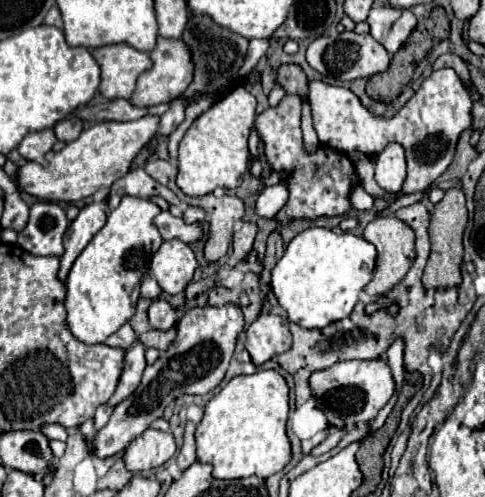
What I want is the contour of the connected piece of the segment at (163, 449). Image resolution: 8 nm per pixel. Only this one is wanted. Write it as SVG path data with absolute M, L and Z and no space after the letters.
M147 428L127 446L123 460L127 464L127 470L141 472L165 464L175 454L175 450L177 448L171 432Z

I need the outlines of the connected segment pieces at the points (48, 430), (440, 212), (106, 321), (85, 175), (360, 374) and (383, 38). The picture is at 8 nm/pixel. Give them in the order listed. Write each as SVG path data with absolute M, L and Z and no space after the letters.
M43 424L41 432L49 438L49 440L67 440L67 432L63 426L59 424Z
M451 188L445 192L445 198L435 204L429 224L431 236L431 256L425 266L423 286L425 288L453 288L461 284L461 262L463 262L463 230L467 226L467 208L465 208L465 194L461 188Z
M123 196L119 206L107 216L107 224L75 260L65 284L65 308L69 330L77 340L85 344L101 344L135 314L139 286L147 274L147 262L163 244L163 238L153 224L159 212L161 208L147 198Z
M147 114L131 122L99 122L81 132L81 136L69 142L61 152L49 152L47 164L27 162L19 168L17 186L33 194L39 200L51 202L79 202L93 196L99 188L109 188L115 180L129 172L133 158L149 140L159 132L159 116Z
M385 356L375 360L351 360L351 362L335 364L327 372L315 372L309 384L313 388L315 402L321 410L325 410L329 424L345 426L345 428L353 428L359 422L375 420L379 410L395 394L395 380Z
M373 6L367 22L375 40L379 40L391 54L401 48L401 44L409 38L411 30L417 26L417 18L411 10L391 6Z

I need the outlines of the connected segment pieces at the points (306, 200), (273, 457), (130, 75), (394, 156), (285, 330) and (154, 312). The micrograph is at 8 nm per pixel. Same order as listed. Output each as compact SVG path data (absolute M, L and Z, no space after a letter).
M285 94L277 106L269 106L255 118L255 130L263 144L267 164L275 172L285 172L283 184L289 190L287 204L275 214L275 220L287 224L291 220L307 218L319 220L323 216L343 216L351 206L351 192L361 186L361 176L353 160L329 146L319 144L315 152L307 152L303 146L301 130L301 98L297 94Z
M259 370L251 376L235 376L215 394L205 406L205 416L197 424L197 460L213 466L215 478L269 478L281 472L291 460L291 442L285 434L285 422L289 414L289 386L285 378L275 370Z
M125 42L95 48L93 56L101 66L99 92L109 100L129 98L135 90L137 78L153 66L147 52L135 50Z
M389 144L383 152L377 154L375 180L381 188L397 194L401 190L405 174L407 164L405 164L405 150L401 144Z
M263 312L249 328L245 348L251 354L251 362L261 366L277 354L283 354L291 348L291 332L283 318Z
M161 298L151 302L151 308L149 308L149 324L151 324L151 328L155 328L155 330L171 330L177 324L177 320L179 320L179 316L169 306L169 302L165 302Z

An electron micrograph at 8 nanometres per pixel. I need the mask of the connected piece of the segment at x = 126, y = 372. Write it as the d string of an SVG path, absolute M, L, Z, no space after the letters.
M135 342L125 354L125 368L123 368L121 380L117 384L115 394L109 400L111 408L115 408L119 402L123 402L125 398L129 398L135 392L135 388L141 382L141 374L145 370L145 366L147 366L145 364L145 346L141 342Z

